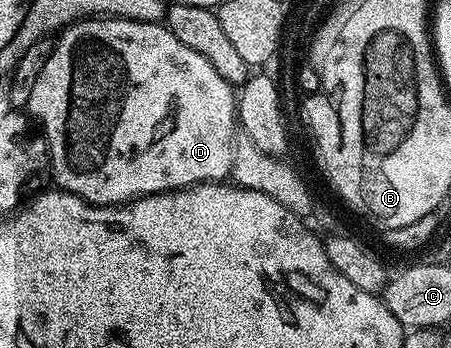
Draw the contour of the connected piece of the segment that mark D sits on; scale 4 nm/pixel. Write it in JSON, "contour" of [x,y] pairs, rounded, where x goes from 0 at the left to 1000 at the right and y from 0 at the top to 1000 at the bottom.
{"contour":[[[204,49],[149,72],[120,118],[120,144],[106,158],[95,201],[71,250],[62,325],[73,345],[102,356],[102,368],[89,382],[100,397],[102,420],[120,428],[111,486],[118,529],[151,555],[169,557],[197,589],[266,592],[295,578],[299,566],[319,566],[326,555],[373,555],[379,543],[415,543],[419,532],[492,526],[510,509],[523,402],[521,259],[488,216],[488,204],[479,204],[479,193],[470,193],[470,181],[452,170],[452,158],[426,147],[426,135],[408,135],[408,124],[399,124],[399,112],[390,112],[390,101],[381,101],[366,69],[348,60]]]}

